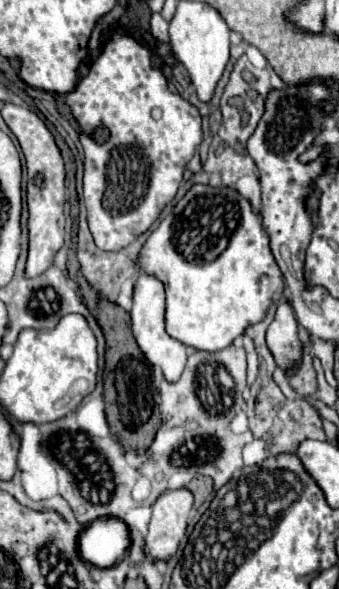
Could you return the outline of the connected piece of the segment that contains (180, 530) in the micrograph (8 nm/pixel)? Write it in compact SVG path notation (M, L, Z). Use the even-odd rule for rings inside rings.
M176 488L158 496L152 506L150 530L146 546L156 560L166 560L176 554L180 540L186 534L188 514L194 506L194 494L188 488Z

